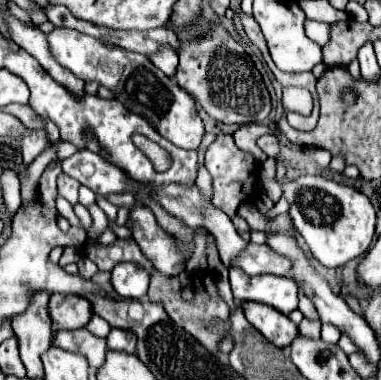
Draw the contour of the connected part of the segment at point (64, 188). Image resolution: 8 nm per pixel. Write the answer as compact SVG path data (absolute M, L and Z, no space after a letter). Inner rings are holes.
M61 173L57 177L57 191L61 197L65 197L71 205L77 203L77 191L79 191L81 183L77 179L71 179L67 173Z

